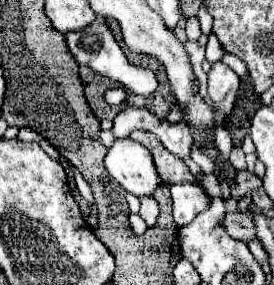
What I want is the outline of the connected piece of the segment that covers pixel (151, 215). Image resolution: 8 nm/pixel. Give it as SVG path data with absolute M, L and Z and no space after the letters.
M141 197L141 211L139 211L139 215L145 219L145 223L149 227L153 227L155 221L157 221L157 215L159 215L157 201L153 197Z

